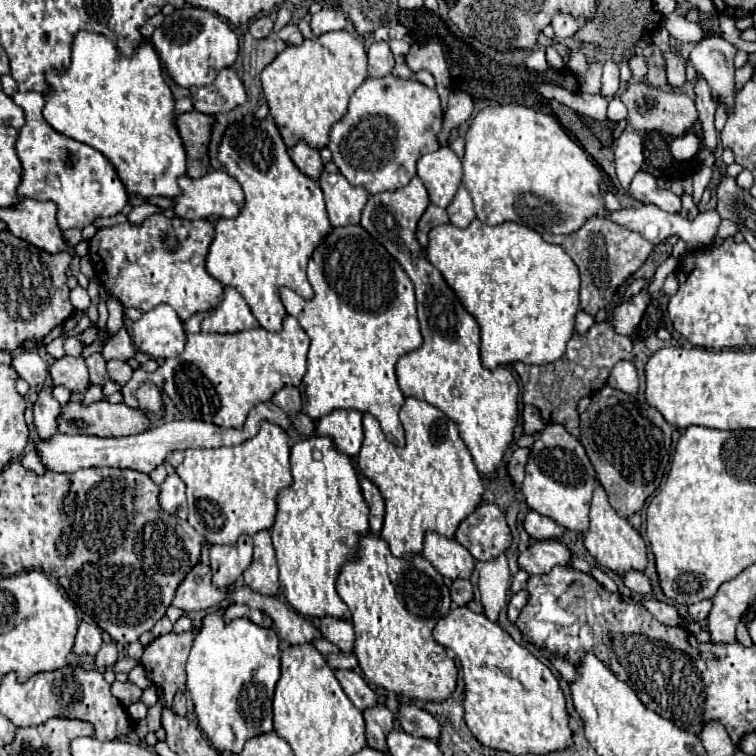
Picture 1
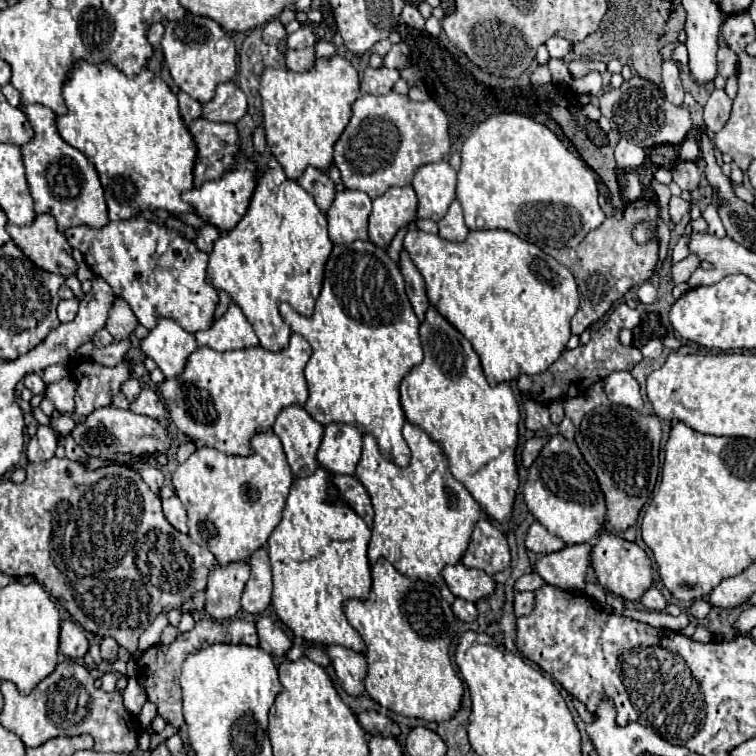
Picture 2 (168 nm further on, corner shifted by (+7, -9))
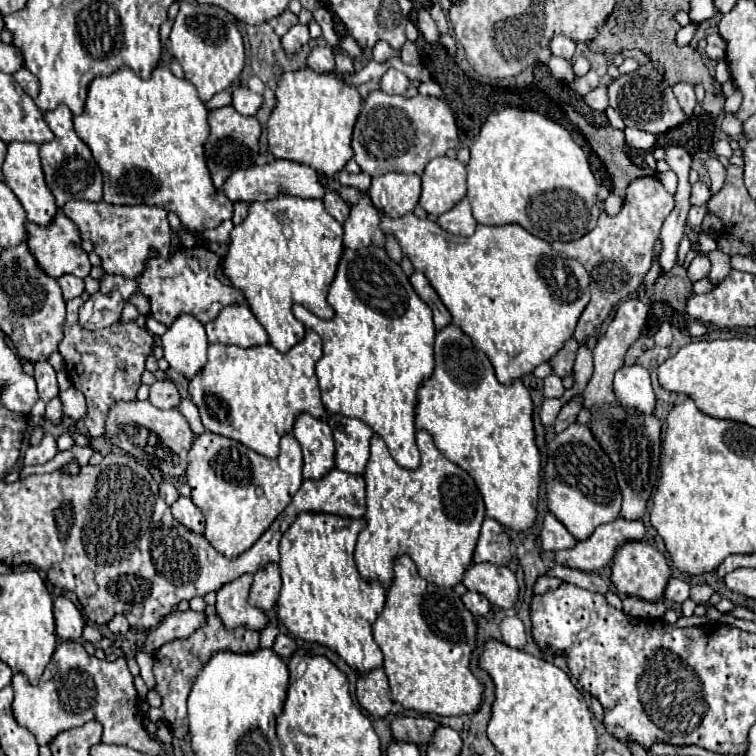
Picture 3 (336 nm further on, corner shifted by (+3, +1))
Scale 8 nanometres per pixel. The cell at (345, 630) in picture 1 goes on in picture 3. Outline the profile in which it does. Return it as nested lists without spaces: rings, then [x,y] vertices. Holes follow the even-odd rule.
[[[382,667],[358,675],[356,697],[358,703],[374,717],[384,717],[390,711],[392,701],[388,697],[388,681]]]

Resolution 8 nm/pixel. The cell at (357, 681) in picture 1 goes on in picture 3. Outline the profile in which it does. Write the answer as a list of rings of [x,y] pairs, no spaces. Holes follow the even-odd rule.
[[[396,717],[392,719],[390,729],[396,741],[426,745],[428,737],[432,737],[432,729],[436,729],[436,723],[428,717]]]

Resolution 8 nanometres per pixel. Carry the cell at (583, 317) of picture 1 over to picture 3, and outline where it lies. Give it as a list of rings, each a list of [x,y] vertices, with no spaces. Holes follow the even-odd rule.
[[[572,337],[564,343],[564,347],[560,349],[560,353],[550,361],[552,365],[552,371],[558,375],[558,377],[566,377],[572,373],[572,365],[574,365],[574,359],[576,359],[576,351],[578,351],[578,341]]]

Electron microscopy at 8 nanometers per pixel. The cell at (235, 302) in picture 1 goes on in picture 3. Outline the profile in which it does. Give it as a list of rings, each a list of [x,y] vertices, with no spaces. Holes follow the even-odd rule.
[[[246,303],[224,307],[220,315],[214,321],[206,323],[204,327],[210,343],[238,347],[256,347],[268,343],[264,327],[258,323],[258,319],[254,317]]]

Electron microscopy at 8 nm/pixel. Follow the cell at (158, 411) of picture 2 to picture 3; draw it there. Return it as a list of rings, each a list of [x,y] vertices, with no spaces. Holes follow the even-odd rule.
[[[156,381],[154,385],[150,385],[150,403],[156,405],[158,409],[178,407],[180,403],[178,389],[174,387],[172,381]]]

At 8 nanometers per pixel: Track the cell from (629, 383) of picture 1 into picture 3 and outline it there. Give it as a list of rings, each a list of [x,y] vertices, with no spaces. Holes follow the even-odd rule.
[[[630,365],[616,371],[614,393],[620,403],[632,409],[640,409],[640,413],[654,411],[656,397],[650,385],[650,373],[640,365]]]

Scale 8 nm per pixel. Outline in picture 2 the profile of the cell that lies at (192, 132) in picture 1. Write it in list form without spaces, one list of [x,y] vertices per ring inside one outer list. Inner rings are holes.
[[[194,119],[188,125],[198,145],[198,163],[194,167],[194,187],[204,181],[220,179],[236,163],[234,155],[240,151],[240,133],[234,123],[214,123],[208,119]]]

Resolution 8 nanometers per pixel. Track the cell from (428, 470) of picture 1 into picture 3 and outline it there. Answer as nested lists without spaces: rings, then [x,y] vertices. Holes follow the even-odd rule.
[[[416,431],[416,443],[422,465],[410,471],[394,461],[378,435],[370,441],[370,459],[364,469],[368,525],[358,535],[356,565],[364,579],[380,581],[388,587],[392,581],[392,561],[406,553],[418,565],[420,577],[440,587],[454,587],[472,563],[484,519],[484,501],[474,479],[438,451],[428,431]]]

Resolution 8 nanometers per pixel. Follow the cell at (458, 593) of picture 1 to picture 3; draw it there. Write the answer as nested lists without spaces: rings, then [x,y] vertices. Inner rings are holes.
[[[466,591],[462,595],[462,601],[466,605],[466,609],[474,615],[474,617],[480,617],[480,615],[486,615],[490,611],[490,603],[484,595],[480,593],[474,593],[474,591]]]

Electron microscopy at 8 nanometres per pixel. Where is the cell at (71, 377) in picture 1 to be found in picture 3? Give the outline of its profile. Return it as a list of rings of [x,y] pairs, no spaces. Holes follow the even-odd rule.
[[[68,387],[66,391],[60,391],[60,401],[62,401],[64,415],[68,415],[72,421],[78,421],[84,417],[86,413],[84,395],[76,387]]]

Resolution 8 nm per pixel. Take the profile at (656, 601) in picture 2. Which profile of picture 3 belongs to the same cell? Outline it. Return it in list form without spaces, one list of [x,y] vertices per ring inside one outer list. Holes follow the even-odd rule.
[[[670,579],[668,585],[666,585],[666,589],[664,589],[664,601],[680,605],[684,599],[688,599],[688,593],[690,593],[690,587],[684,581]]]

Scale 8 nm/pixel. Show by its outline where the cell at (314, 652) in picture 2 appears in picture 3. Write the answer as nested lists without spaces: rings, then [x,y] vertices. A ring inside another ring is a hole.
[[[278,635],[272,649],[280,657],[290,657],[298,649],[298,643],[296,643],[296,639],[292,635]]]

